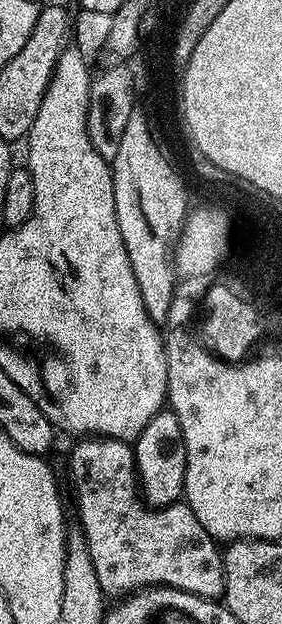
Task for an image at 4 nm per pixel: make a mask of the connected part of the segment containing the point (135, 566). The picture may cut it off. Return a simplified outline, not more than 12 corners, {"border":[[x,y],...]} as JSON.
{"border":[[84,436],[67,465],[97,583],[223,596],[185,503],[141,496],[135,450]]}

